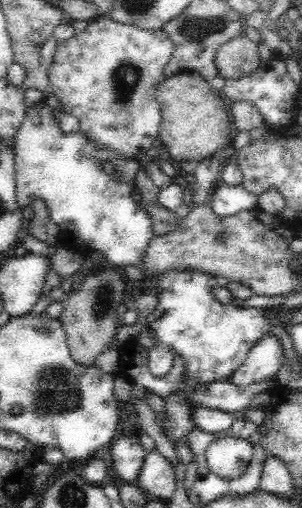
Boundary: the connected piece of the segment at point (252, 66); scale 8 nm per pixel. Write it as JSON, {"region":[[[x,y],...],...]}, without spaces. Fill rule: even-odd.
{"region":[[[246,34],[226,42],[216,54],[218,72],[224,80],[238,80],[256,72],[262,64],[258,44],[252,44]]]}

